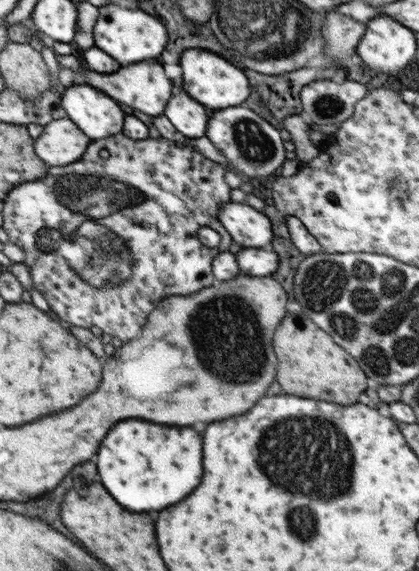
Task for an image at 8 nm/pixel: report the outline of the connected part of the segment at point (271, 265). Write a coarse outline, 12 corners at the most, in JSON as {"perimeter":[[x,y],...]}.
{"perimeter":[[270,247],[235,253],[240,273],[263,277],[277,271]]}

